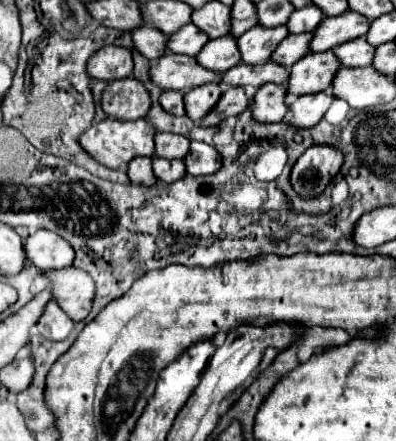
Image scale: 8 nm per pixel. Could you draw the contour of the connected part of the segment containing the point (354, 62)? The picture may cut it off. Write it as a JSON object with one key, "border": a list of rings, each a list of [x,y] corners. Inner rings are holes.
{"border":[[[359,37],[351,43],[343,43],[333,49],[335,57],[343,67],[367,67],[373,61],[375,47],[371,47],[365,37]]]}

